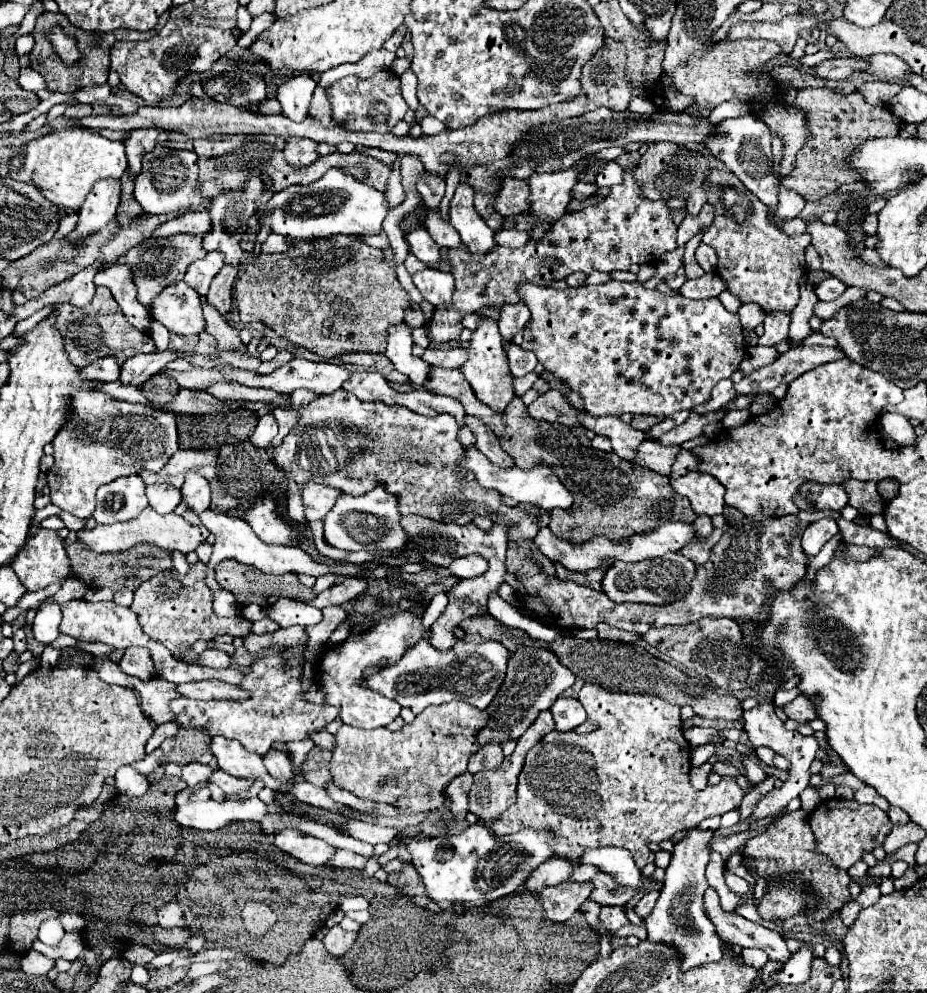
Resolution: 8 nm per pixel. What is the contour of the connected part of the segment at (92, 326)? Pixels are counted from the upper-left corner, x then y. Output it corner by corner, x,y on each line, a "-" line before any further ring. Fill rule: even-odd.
97,287
95,297
89,305
85,305
81,309
73,307
73,305
57,305
51,315
57,317
57,327
63,335
67,355
69,355
71,363
75,363
75,367
79,367
79,369
91,365
93,361
97,361
101,357
109,357
109,355
113,355
121,367
133,355
155,351
153,339
147,333
131,327
131,323
127,323
125,315
121,313
121,307
115,303
115,299
111,297
111,291
107,287

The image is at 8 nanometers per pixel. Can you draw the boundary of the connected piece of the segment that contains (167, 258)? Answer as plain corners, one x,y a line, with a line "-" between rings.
171,235
171,237
157,237
147,239
135,247
135,251
129,251
125,255
125,261
135,267
135,285
137,285
137,299
141,305
149,307
153,297
161,293
161,289
177,283
183,279
187,267
195,259
203,259
207,251
203,251
201,235

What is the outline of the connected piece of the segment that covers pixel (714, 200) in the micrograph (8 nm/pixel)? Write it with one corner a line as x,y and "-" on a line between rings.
711,167
705,177
707,203
715,207
715,219
701,243
717,251
717,273
741,303
757,303
763,311
793,311
799,301
799,277
805,275
805,249
811,235
789,237
767,221
767,209
729,171

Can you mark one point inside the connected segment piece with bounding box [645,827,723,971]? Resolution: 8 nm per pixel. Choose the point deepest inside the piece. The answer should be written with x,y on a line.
678,919

